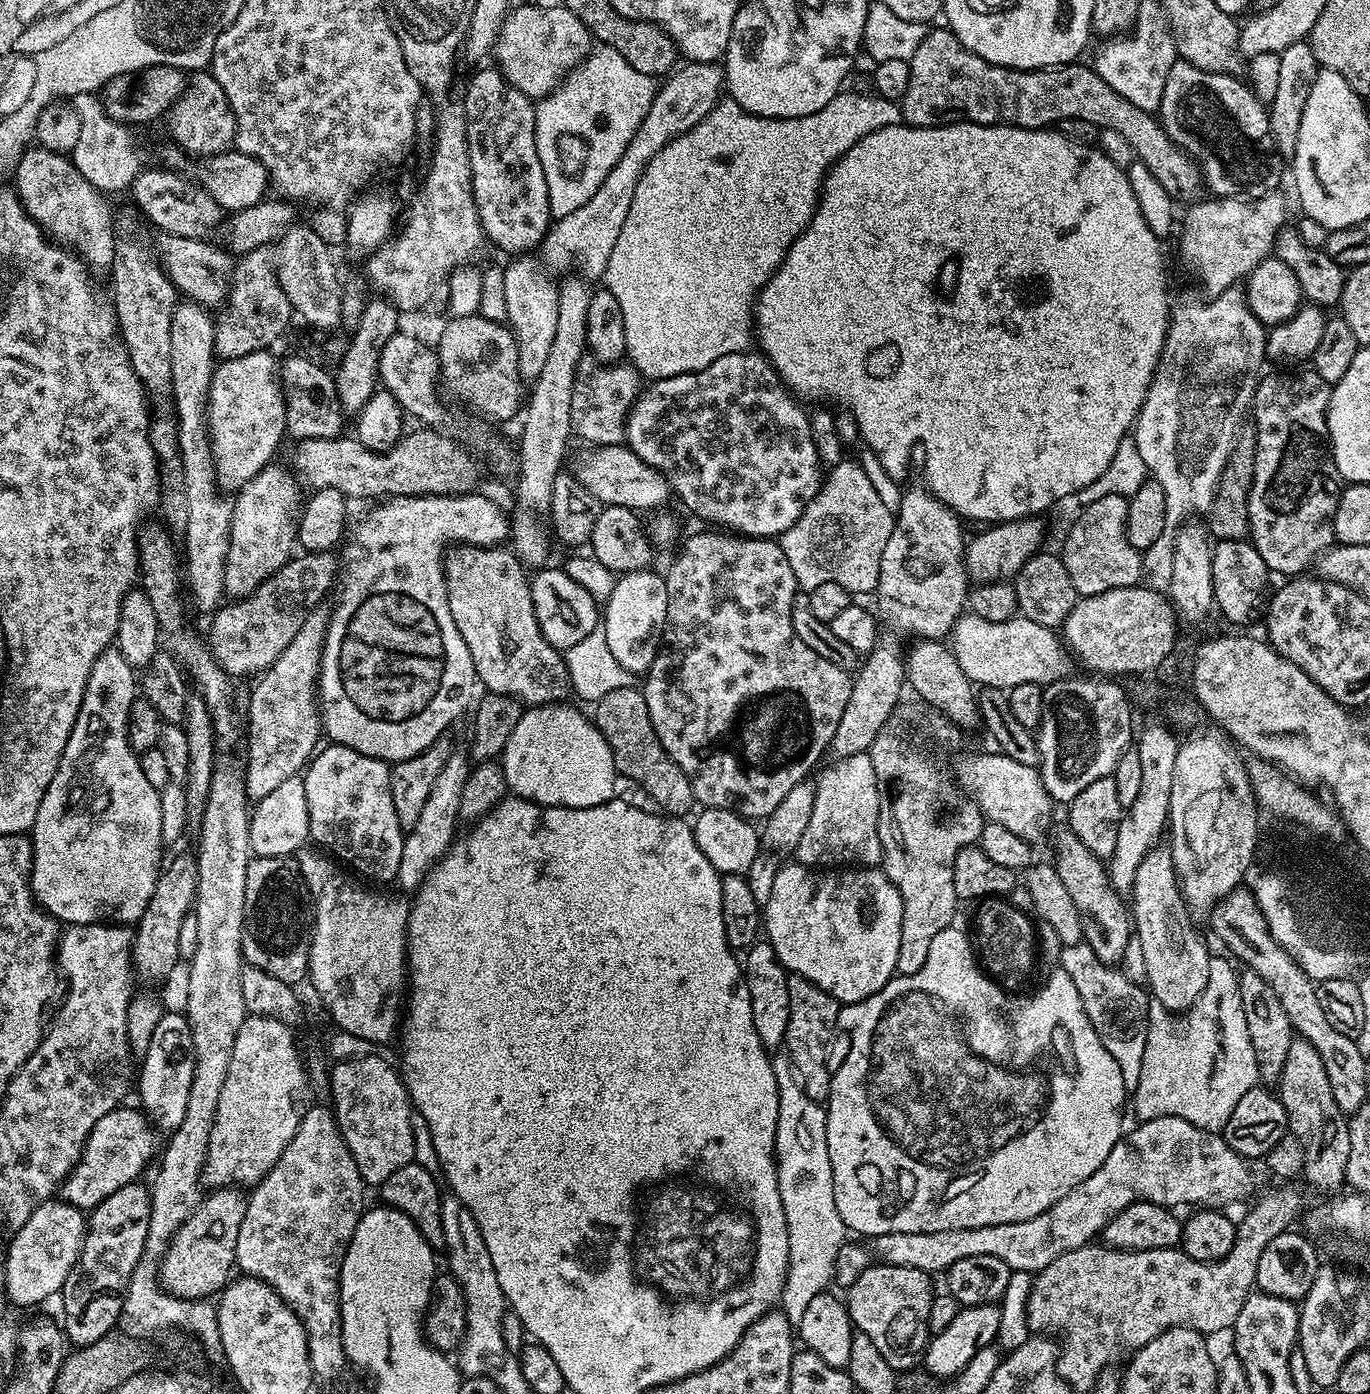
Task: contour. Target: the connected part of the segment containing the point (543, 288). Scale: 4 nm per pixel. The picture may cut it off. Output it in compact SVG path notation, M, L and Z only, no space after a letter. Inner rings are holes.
M520 254L506 264L505 294L507 327L511 328L518 348L518 370L524 382L534 382L550 354L550 345L554 342L554 329L558 326L557 281L546 271L545 265L532 254Z

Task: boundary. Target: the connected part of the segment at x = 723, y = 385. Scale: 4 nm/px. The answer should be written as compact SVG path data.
M745 350L726 354L726 358L718 358L718 362L710 362L710 366L706 366L706 370L701 372L678 374L674 378L651 381L637 396L632 408L628 411L624 438L628 449L634 454L638 454L638 458L642 458L642 462L646 462L646 466L654 466L654 470L658 470L658 474L662 474L666 478L675 499L680 499L690 511L696 512L698 519L709 520L712 523L709 525L733 530L746 538L779 538L784 531L794 525L794 522L797 522L804 508L818 494L822 483L822 472L820 476L822 465L818 450L814 446L812 421L809 413L807 411L804 413L799 406L801 407L797 397L789 392L788 387L784 385L783 380L776 372L776 367L768 361L768 357L756 350Z

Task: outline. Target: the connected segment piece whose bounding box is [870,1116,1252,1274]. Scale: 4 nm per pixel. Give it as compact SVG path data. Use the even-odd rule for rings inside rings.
M1156 1116L1152 1120L1145 1120L1137 1123L1135 1126L1137 1128L1129 1136L1128 1133L1121 1135L1120 1141L1114 1146L1114 1150L1110 1150L1110 1154L1106 1154L1106 1162L1102 1162L1102 1166L1098 1166L1098 1170L1094 1170L1094 1174L1090 1174L1090 1178L1086 1178L1086 1182L1074 1186L1074 1190L1070 1190L1070 1194L1066 1194L1066 1198L1058 1198L1058 1202L1054 1202L1054 1206L1050 1206L1050 1210L1038 1214L1038 1218L1026 1218L1026 1222L1010 1222L1009 1224L999 1224L998 1226L978 1226L977 1228L967 1228L966 1230L934 1230L933 1232L923 1232L922 1234L891 1232L890 1234L871 1237L871 1251L879 1263L889 1264L890 1266L910 1266L914 1270L922 1270L929 1274L935 1274L935 1272L940 1272L940 1274L947 1273L948 1268L954 1262L958 1262L958 1258L972 1258L978 1254L990 1254L994 1258L1002 1258L1002 1262L1006 1262L1006 1266L1011 1268L1012 1271L1026 1271L1035 1274L1041 1272L1046 1266L1050 1266L1050 1262L1054 1262L1054 1258L1058 1258L1075 1248L1081 1248L1083 1244L1093 1243L1094 1237L1097 1237L1103 1231L1110 1222L1110 1218L1114 1218L1114 1214L1118 1214L1123 1208L1139 1200L1154 1202L1169 1210L1179 1209L1179 1204L1196 1204L1192 1206L1203 1206L1208 1210L1224 1210L1227 1209L1227 1204L1236 1204L1239 1200L1247 1198L1248 1191L1252 1188L1252 1172L1244 1165L1247 1164L1245 1157L1240 1156L1234 1150L1230 1150L1230 1146L1225 1142L1221 1133L1207 1132L1177 1116Z

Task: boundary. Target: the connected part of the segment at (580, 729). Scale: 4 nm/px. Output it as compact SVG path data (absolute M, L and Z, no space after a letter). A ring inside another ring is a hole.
M561 702L559 704L538 704L524 710L521 717L518 718L518 724L514 727L514 732L510 734L509 741L506 742L502 753L504 777L508 783L508 790L511 795L520 796L523 800L529 800L535 804L542 804L546 808L589 808L590 806L604 804L617 795L616 780L618 781L618 773L614 766L614 754L610 750L606 738L602 738L602 734L597 730L595 723L593 723L589 717L587 720L578 709L571 708L570 705L571 703L568 702Z

